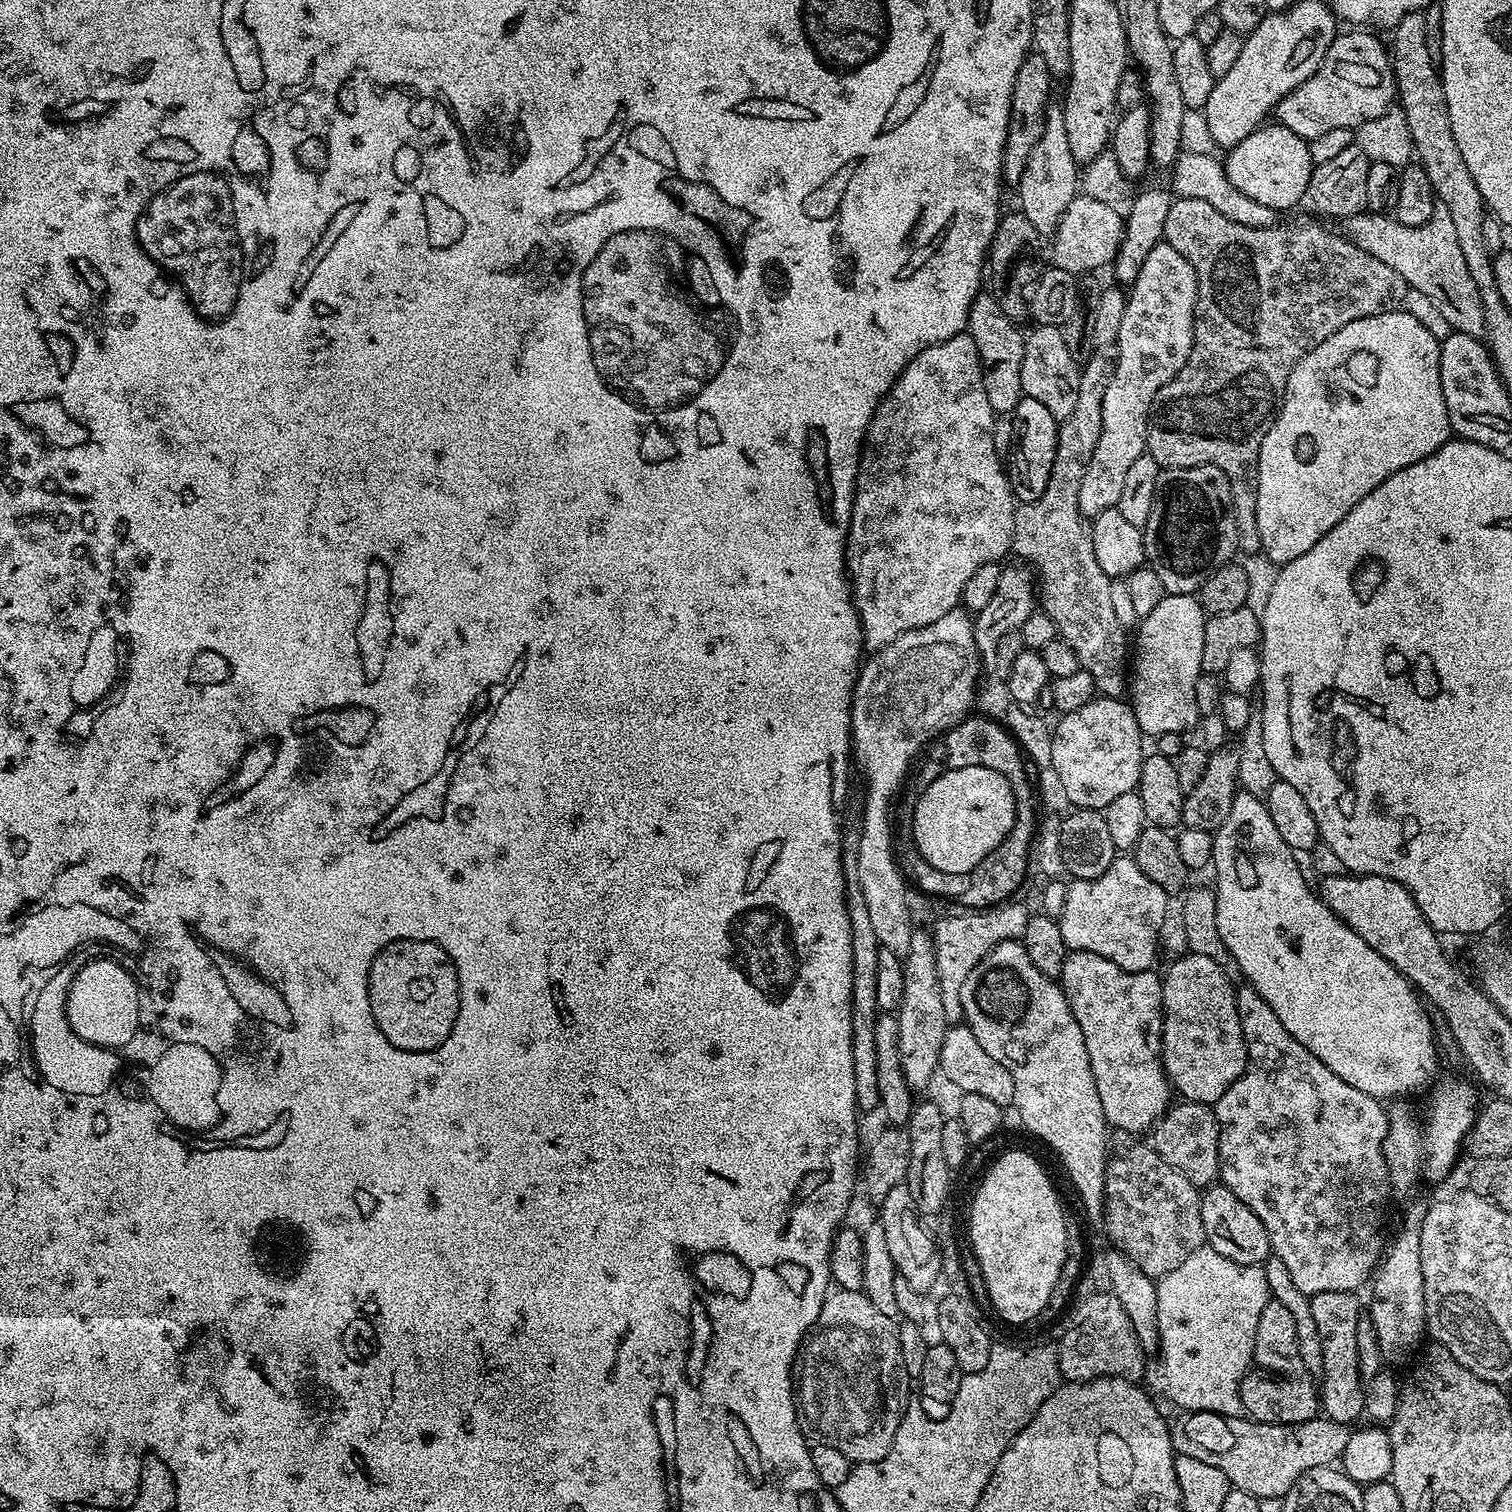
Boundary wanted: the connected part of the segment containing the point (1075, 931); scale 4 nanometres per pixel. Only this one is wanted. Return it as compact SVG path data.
M1117 855L1106 874L1093 880L1073 879L1068 884L1066 910L1062 910L1059 918L1062 938L1073 952L1089 952L1110 958L1114 966L1122 966L1122 970L1127 972L1149 971L1156 960L1156 951L1160 948L1160 931L1166 926L1165 912L1170 908L1168 900L1169 893L1164 892L1158 882L1150 882L1150 878L1146 878L1146 874L1138 870L1131 855Z

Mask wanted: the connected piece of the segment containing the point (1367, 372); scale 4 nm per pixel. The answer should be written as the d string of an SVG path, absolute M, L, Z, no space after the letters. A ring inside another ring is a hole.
M1397 310L1383 312L1370 318L1358 318L1358 322L1350 322L1350 326L1342 326L1338 334L1330 334L1326 342L1314 346L1314 350L1307 352L1296 363L1294 370L1290 370L1290 378L1286 382L1284 391L1284 401L1280 404L1276 420L1270 426L1266 438L1262 438L1260 459L1256 461L1258 466L1258 510L1256 511L1258 530L1254 536L1255 539L1260 539L1260 544L1264 547L1270 563L1283 566L1294 558L1298 558L1298 554L1306 554L1306 550L1310 550L1310 546L1314 546L1314 542L1318 542L1322 534L1338 526L1338 522L1342 522L1342 518L1346 518L1346 514L1350 514L1350 510L1354 510L1354 506L1358 506L1358 502L1362 502L1362 498L1366 498L1366 494L1370 494L1374 486L1382 486L1382 482L1386 482L1390 474L1406 466L1414 466L1414 462L1422 462L1422 458L1434 454L1438 446L1442 446L1450 439L1452 427L1446 414L1446 398L1442 398L1442 378L1438 370L1439 357L1440 341L1434 338L1434 334L1430 334L1430 330L1426 330L1426 326L1418 322L1418 318L1410 318L1410 314Z

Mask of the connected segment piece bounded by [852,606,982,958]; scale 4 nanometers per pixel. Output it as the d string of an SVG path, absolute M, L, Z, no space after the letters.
M957 606L952 611L942 614L942 618L938 618L938 622L930 622L928 626L915 628L906 634L902 634L898 638L894 638L894 642L890 642L884 648L875 649L871 653L872 657L863 661L860 675L856 678L856 688L852 691L852 751L854 753L854 764L860 767L860 772L864 775L864 813L860 816L860 825L858 831L860 833L860 842L858 844L858 878L855 883L862 890L862 898L866 898L866 910L870 914L870 923L873 925L874 934L877 935L881 948L889 949L895 956L904 958L908 955L910 950L910 940L916 931L915 925L912 925L912 908L908 905L908 888L910 889L909 881L905 879L903 873L896 861L895 846L893 844L894 835L894 807L892 808L892 799L900 792L900 787L904 784L904 775L908 772L908 767L912 764L912 759L935 738L941 734L948 732L949 729L959 724L961 720L965 719L973 710L974 705L978 700L978 685L981 683L980 667L982 661L980 652L976 648L974 642L975 623L973 617L969 615L963 607Z

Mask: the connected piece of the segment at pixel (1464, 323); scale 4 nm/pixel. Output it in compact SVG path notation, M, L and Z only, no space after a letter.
M1437 203L1430 222L1422 226L1402 226L1402 222L1391 215L1365 210L1343 221L1342 232L1352 243L1366 250L1366 254L1374 254L1374 258L1386 262L1390 270L1398 270L1409 288L1422 290L1442 313L1442 318L1446 318L1451 331L1483 337L1482 298L1478 298L1474 278L1470 278L1470 270L1466 270L1466 260L1458 247L1458 234L1446 206Z

